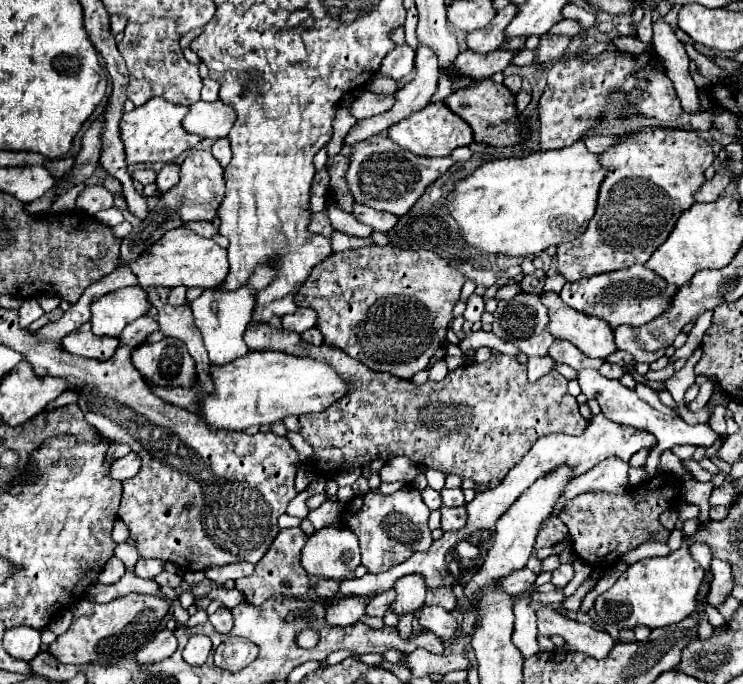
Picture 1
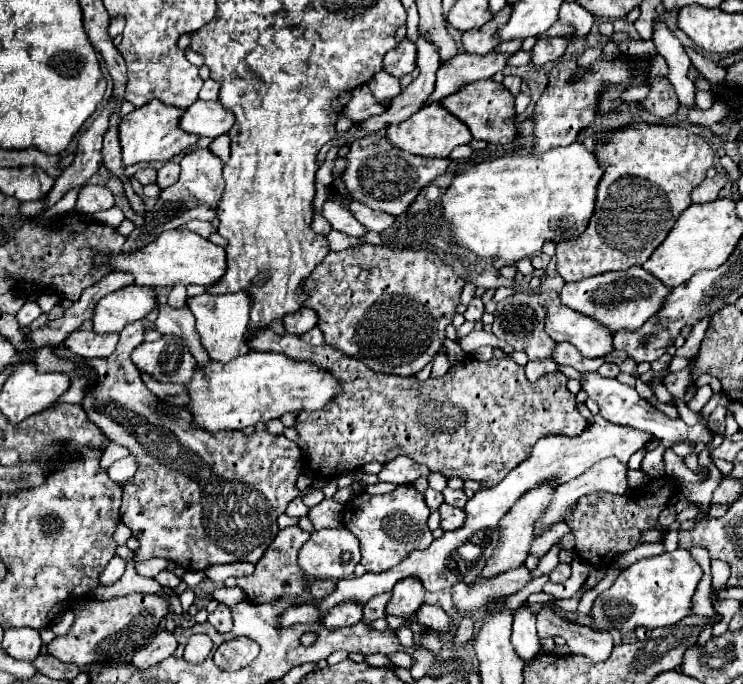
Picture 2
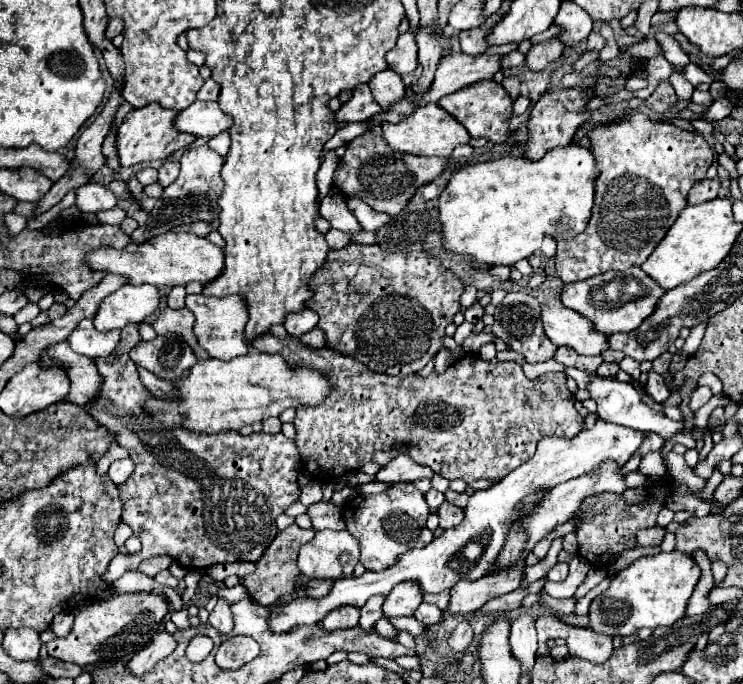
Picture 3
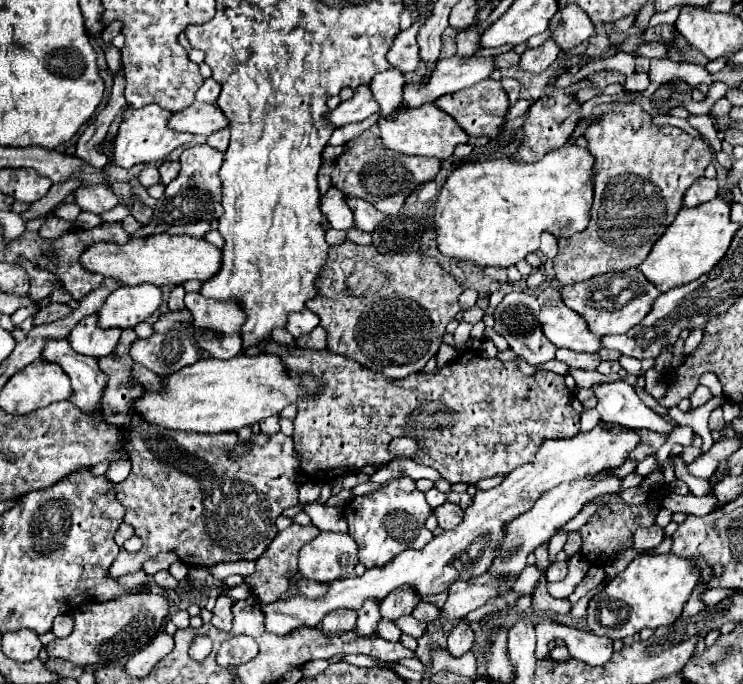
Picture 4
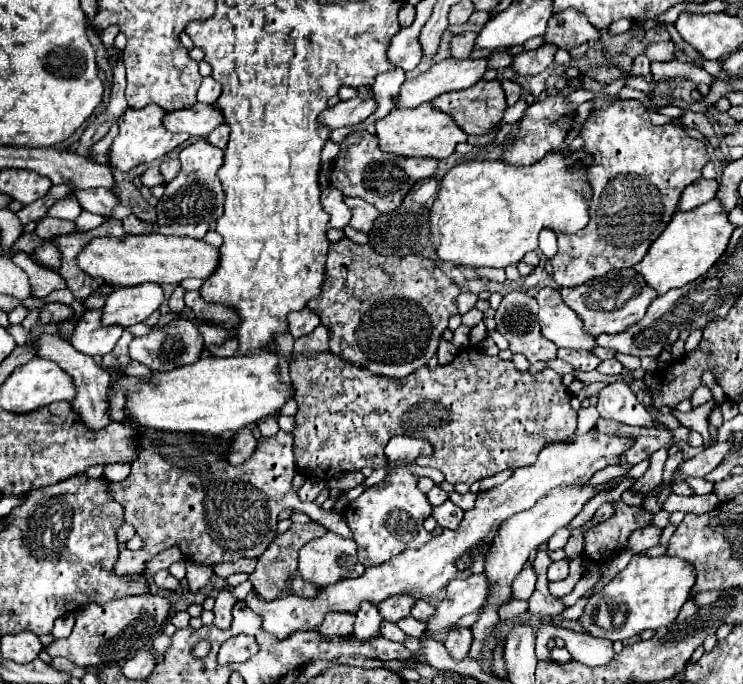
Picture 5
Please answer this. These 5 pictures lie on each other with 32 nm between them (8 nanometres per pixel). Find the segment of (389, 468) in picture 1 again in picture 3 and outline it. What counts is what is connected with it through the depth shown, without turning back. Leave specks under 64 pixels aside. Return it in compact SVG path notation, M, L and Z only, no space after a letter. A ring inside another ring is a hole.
M406 454L396 456L394 460L390 460L386 466L382 466L382 470L376 474L378 482L414 482L420 478L432 478L434 472L422 464L414 464L414 460Z

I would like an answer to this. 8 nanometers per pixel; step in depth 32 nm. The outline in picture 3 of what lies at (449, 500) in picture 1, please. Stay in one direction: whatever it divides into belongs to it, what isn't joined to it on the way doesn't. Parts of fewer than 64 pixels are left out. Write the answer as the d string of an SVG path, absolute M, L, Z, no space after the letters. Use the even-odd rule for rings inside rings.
M446 490L444 492L444 496L446 496L446 500L450 502L450 504L454 504L454 506L458 506L458 508L466 508L466 502L468 502L468 494L466 492L454 492L454 490Z

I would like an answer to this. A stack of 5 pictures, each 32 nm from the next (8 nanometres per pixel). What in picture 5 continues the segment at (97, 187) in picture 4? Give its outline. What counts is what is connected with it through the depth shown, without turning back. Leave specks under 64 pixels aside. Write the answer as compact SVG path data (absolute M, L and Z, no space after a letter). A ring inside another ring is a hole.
M88 188L88 190L76 190L74 192L78 198L78 204L82 206L82 210L88 210L92 214L100 214L100 216L108 216L116 206L118 206L118 198L108 192L106 188Z

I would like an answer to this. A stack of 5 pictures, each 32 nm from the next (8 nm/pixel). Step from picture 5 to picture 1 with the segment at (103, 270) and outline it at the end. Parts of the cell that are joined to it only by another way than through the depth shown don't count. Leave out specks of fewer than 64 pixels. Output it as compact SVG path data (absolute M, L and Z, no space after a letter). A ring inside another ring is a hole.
M186 226L168 230L156 244L152 244L136 262L130 262L132 272L138 276L140 286L186 286L186 288L218 288L228 276L226 250L214 240L192 232Z

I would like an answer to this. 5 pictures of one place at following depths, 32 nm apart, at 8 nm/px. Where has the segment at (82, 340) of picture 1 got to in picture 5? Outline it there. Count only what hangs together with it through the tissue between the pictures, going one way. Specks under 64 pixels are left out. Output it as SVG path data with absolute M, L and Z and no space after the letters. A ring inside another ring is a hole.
M90 310L78 320L76 330L70 338L70 344L82 354L104 356L104 354L112 352L118 338L122 336L122 332L124 332L124 328L120 328L120 326L102 326L100 310Z

